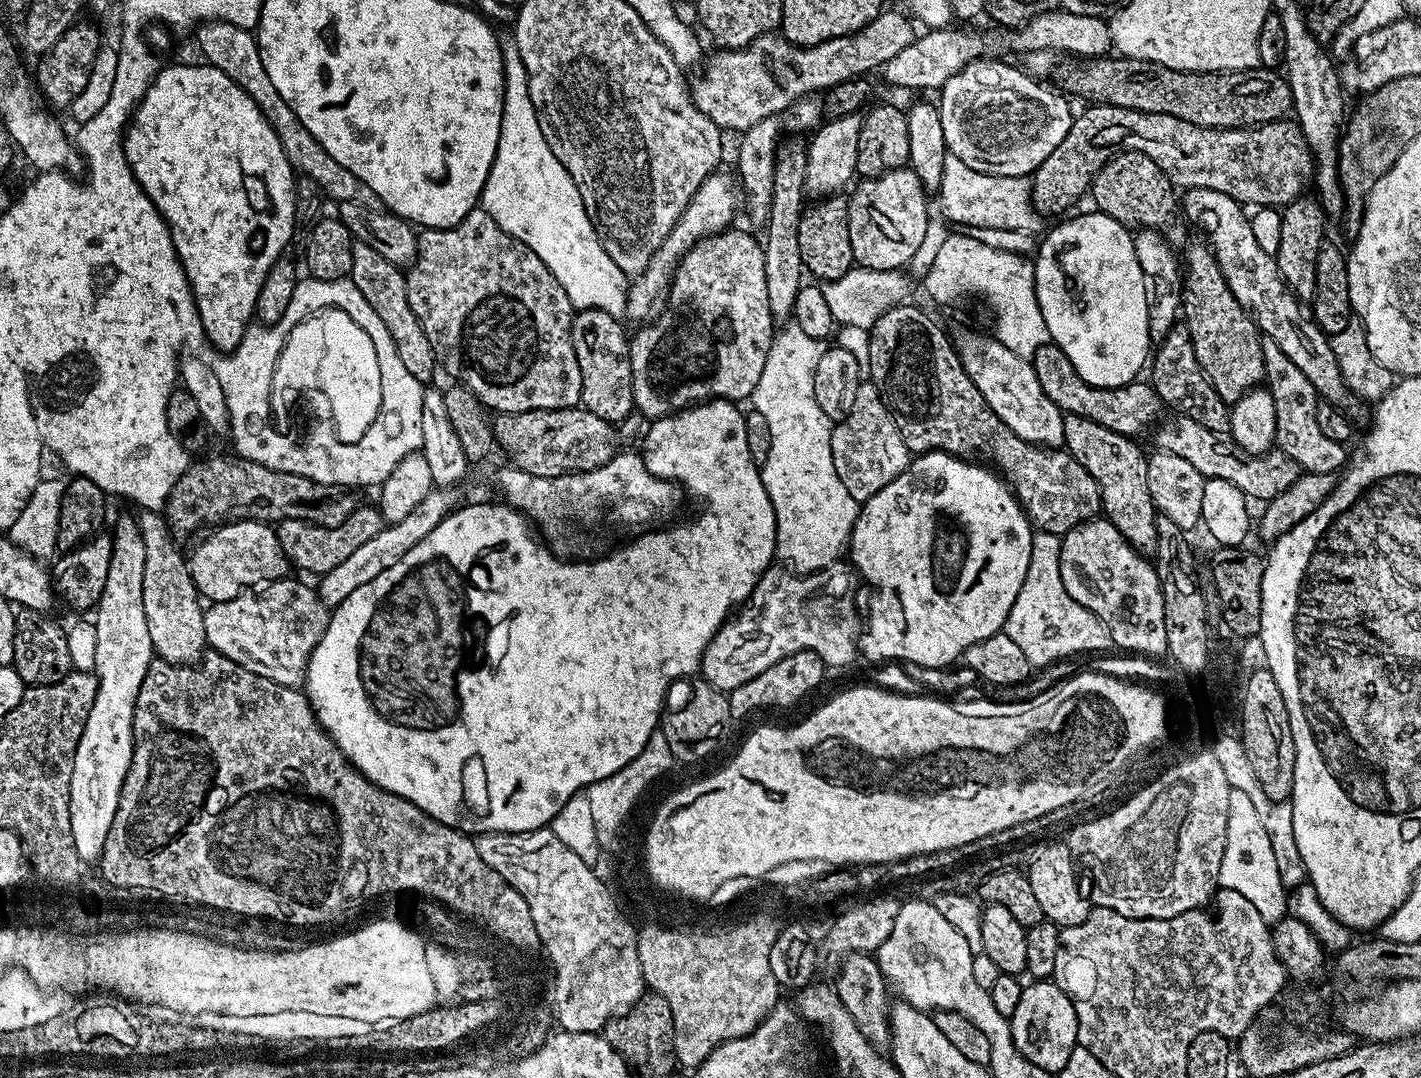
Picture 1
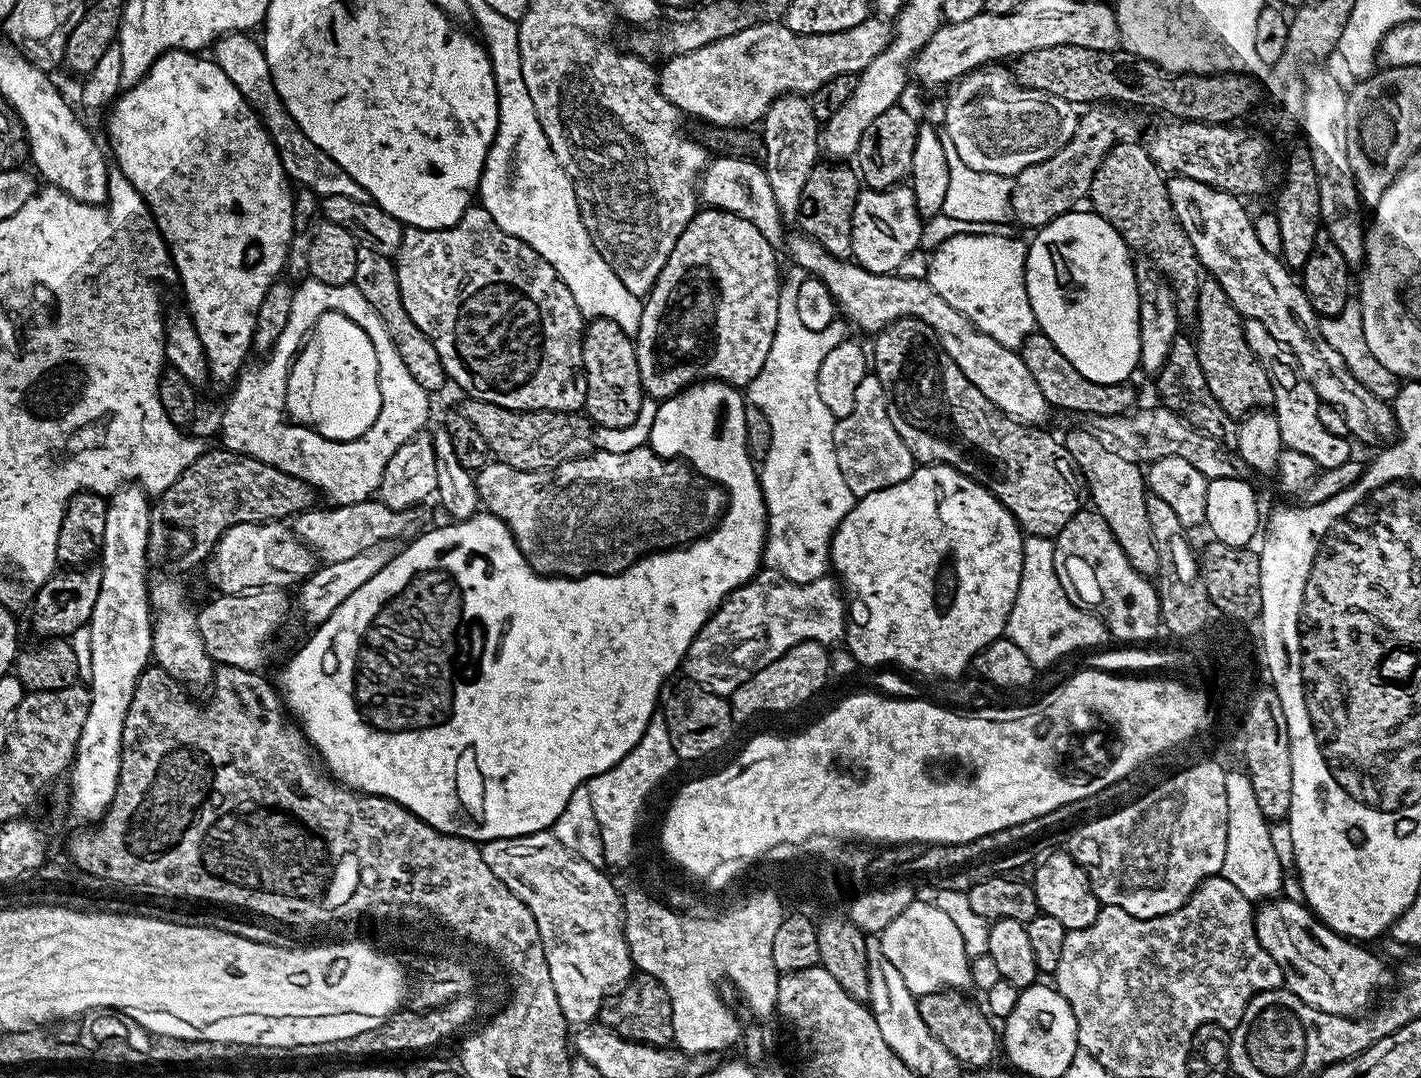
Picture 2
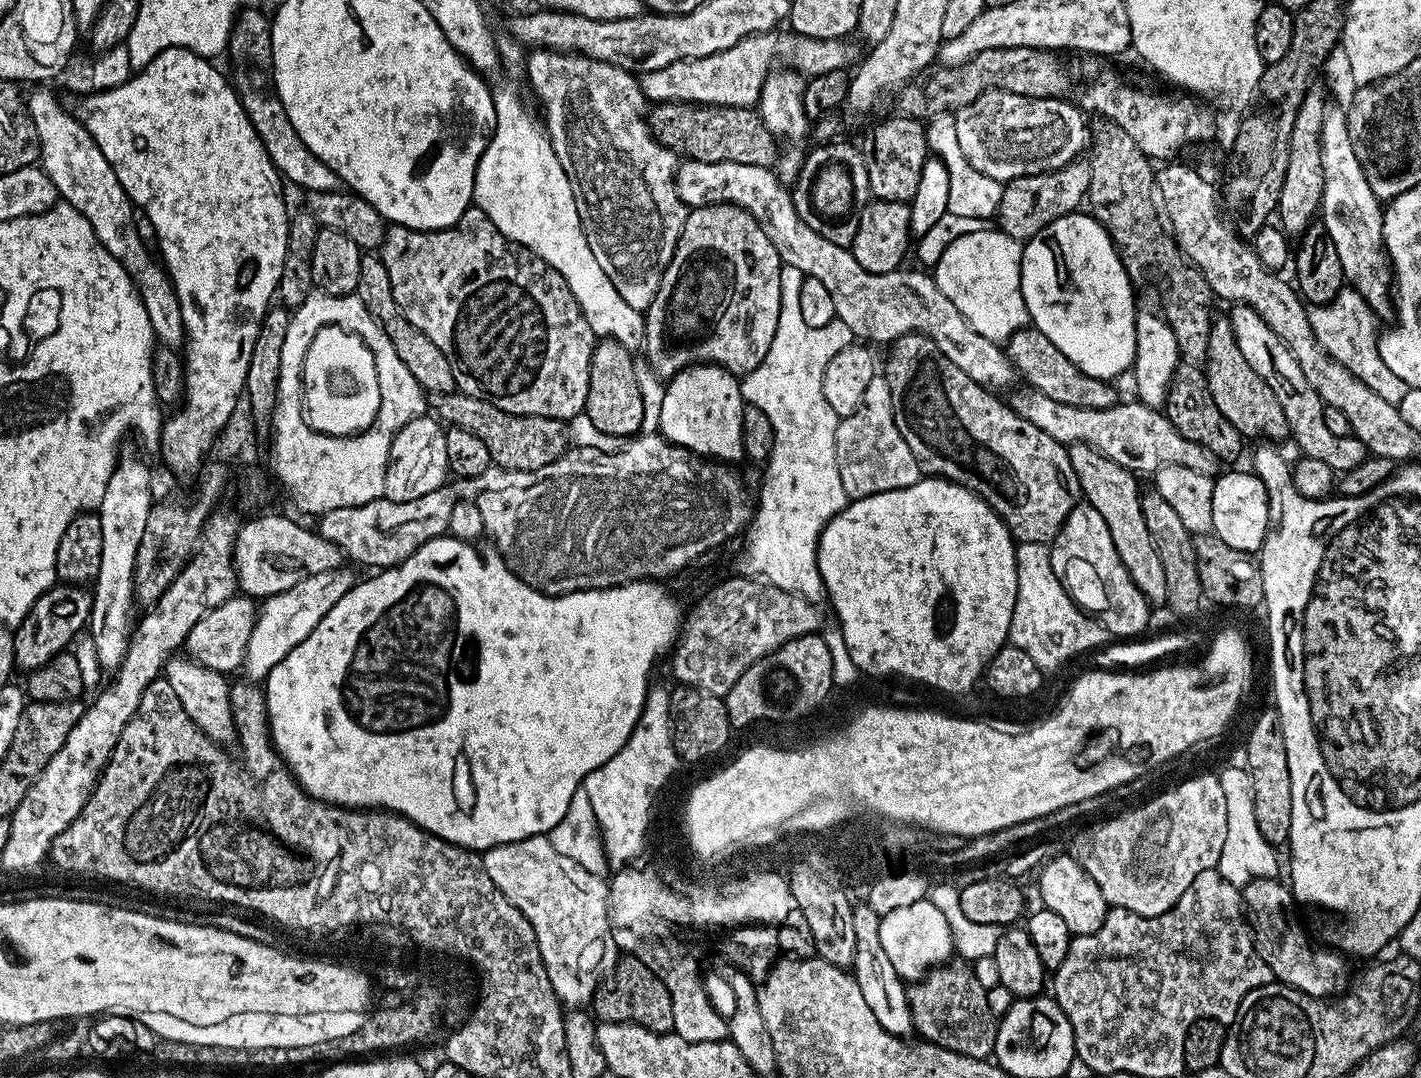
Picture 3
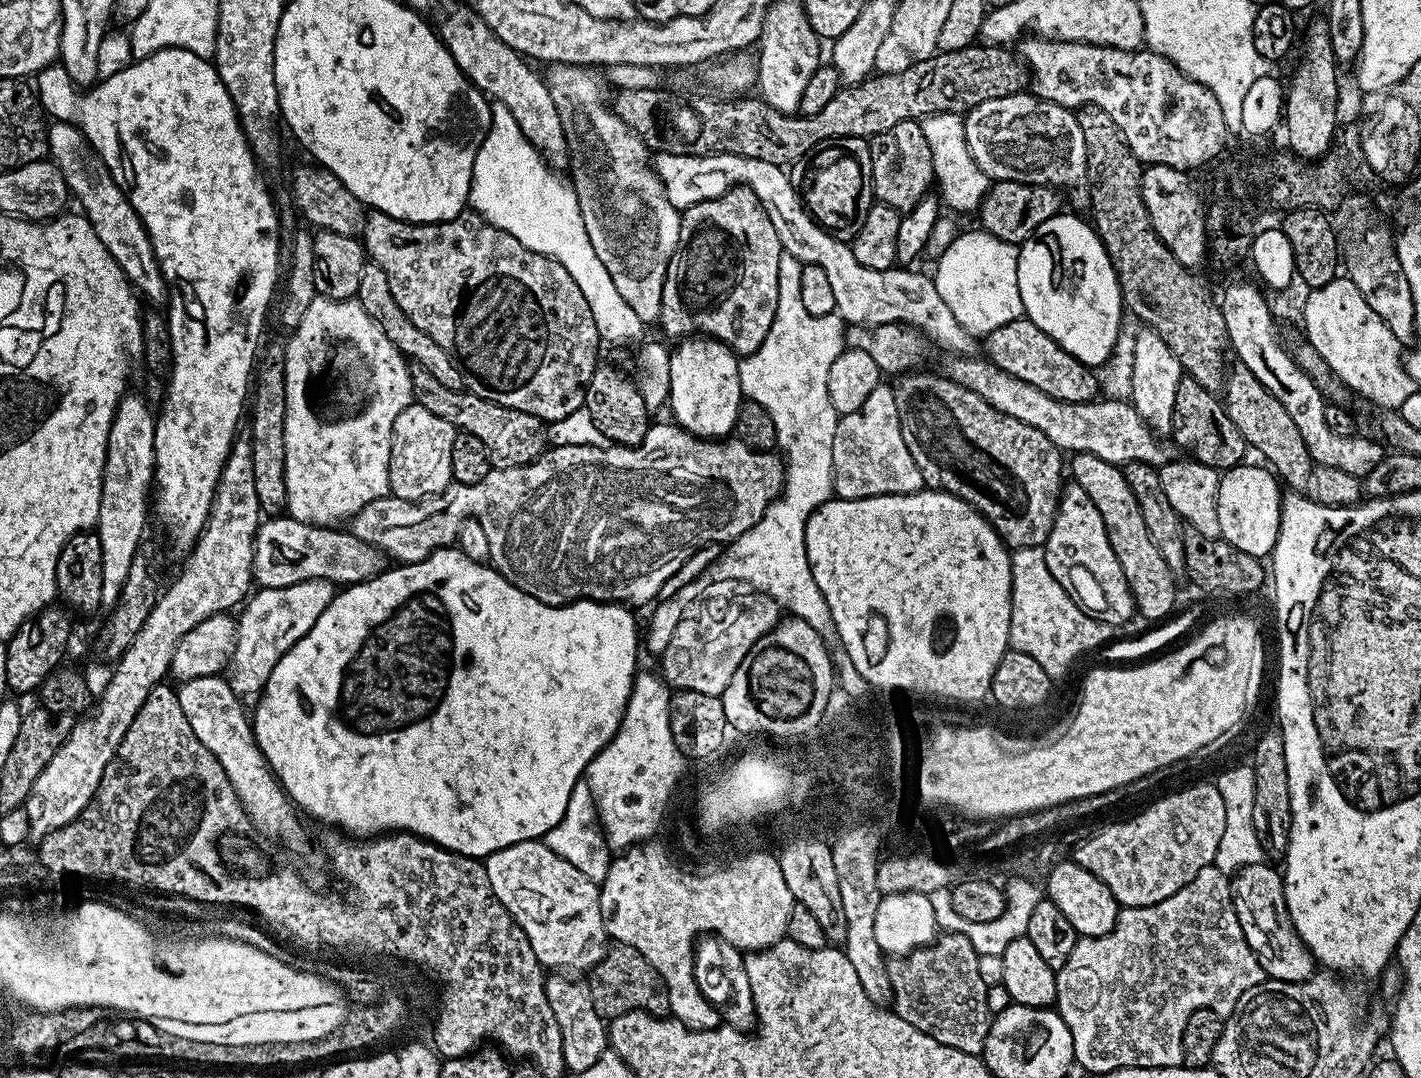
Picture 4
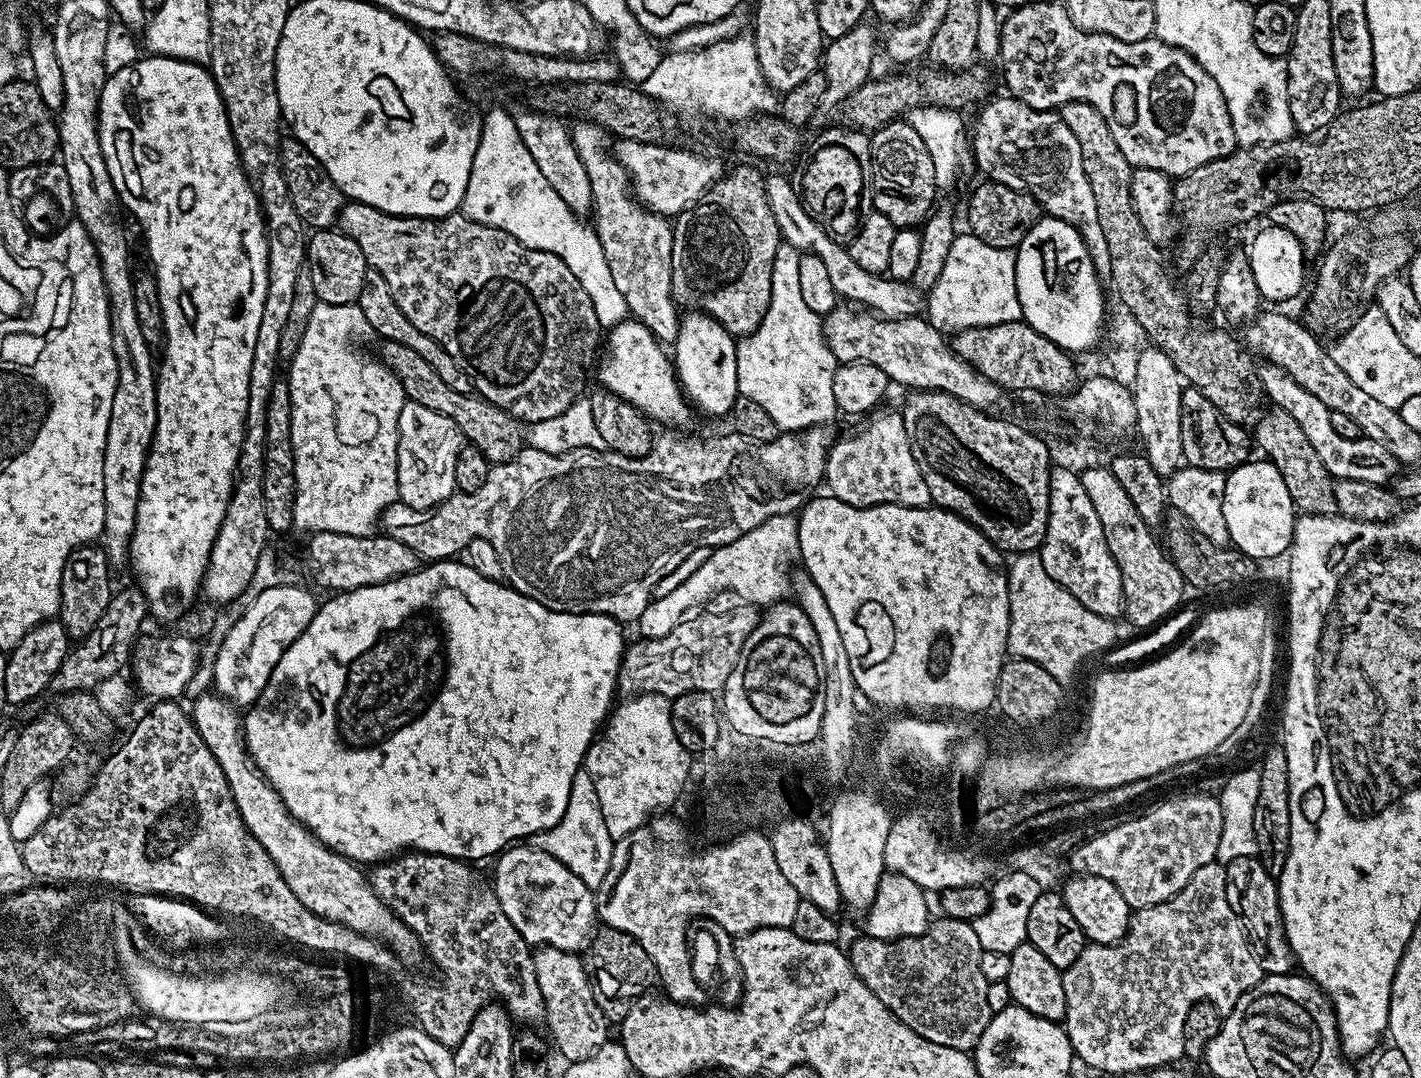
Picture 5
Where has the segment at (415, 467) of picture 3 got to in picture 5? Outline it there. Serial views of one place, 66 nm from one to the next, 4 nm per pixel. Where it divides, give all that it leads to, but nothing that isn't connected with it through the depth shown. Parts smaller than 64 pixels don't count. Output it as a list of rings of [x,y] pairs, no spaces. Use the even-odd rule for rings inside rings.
[[[408,400],[402,406],[402,414],[398,418],[396,431],[398,444],[416,459],[422,475],[428,479],[429,505],[441,504],[457,491],[454,478],[454,466],[458,462],[458,454],[462,447],[462,437],[458,426],[446,414],[438,414],[438,410],[429,410],[427,406],[418,406],[418,402]]]

